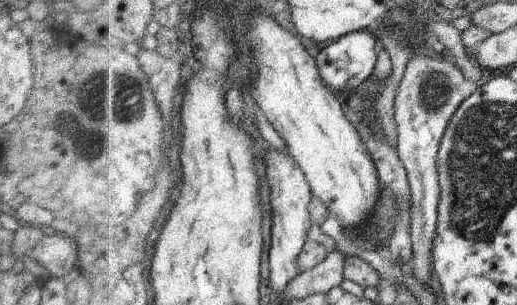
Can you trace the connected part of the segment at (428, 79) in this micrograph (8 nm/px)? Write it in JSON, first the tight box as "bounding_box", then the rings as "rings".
{"bounding_box":[395,54,466,286],"rings":[[[423,54],[413,55],[406,65],[404,76],[395,95],[395,121],[398,141],[397,152],[407,172],[411,194],[410,240],[413,250],[414,278],[431,286],[432,242],[438,228],[438,204],[440,204],[437,152],[446,126],[456,109],[464,102],[460,85],[466,80],[453,59],[436,58]]]}

